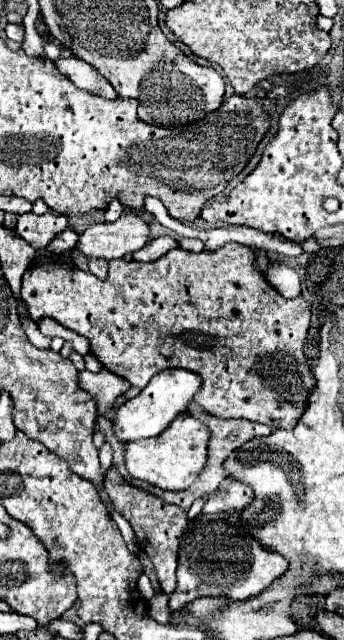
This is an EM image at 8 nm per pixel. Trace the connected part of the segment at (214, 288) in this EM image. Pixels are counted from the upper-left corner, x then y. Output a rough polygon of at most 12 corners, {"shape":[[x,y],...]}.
{"shape":[[240,243],[62,255],[22,299],[144,389],[182,367],[216,417],[294,429],[310,305]]}

